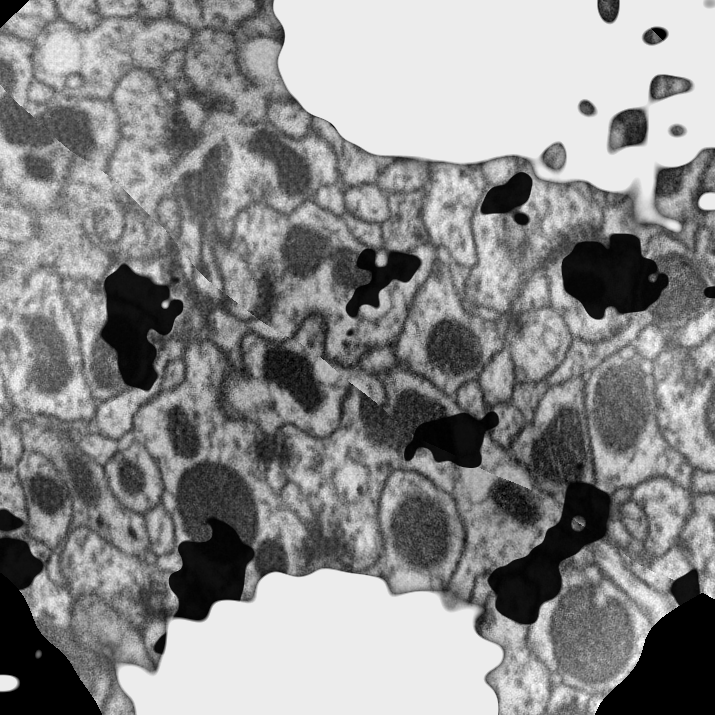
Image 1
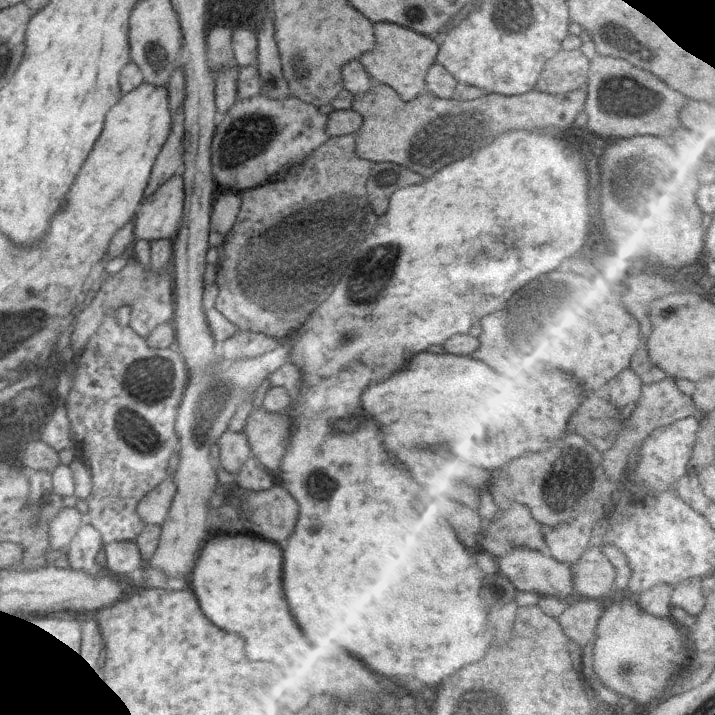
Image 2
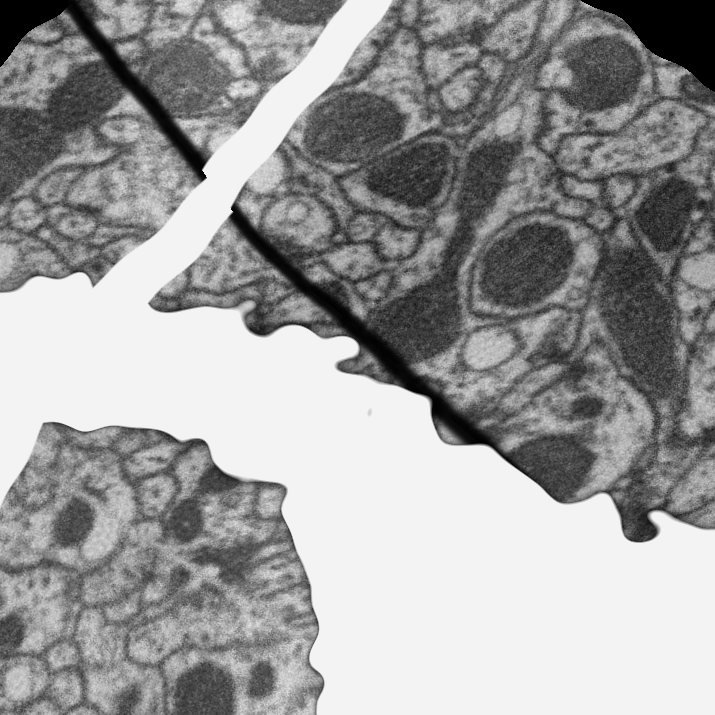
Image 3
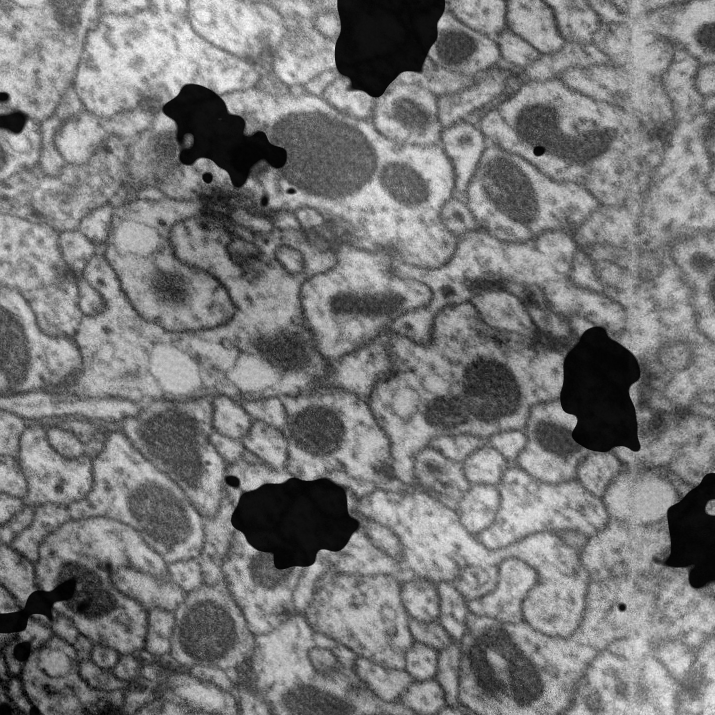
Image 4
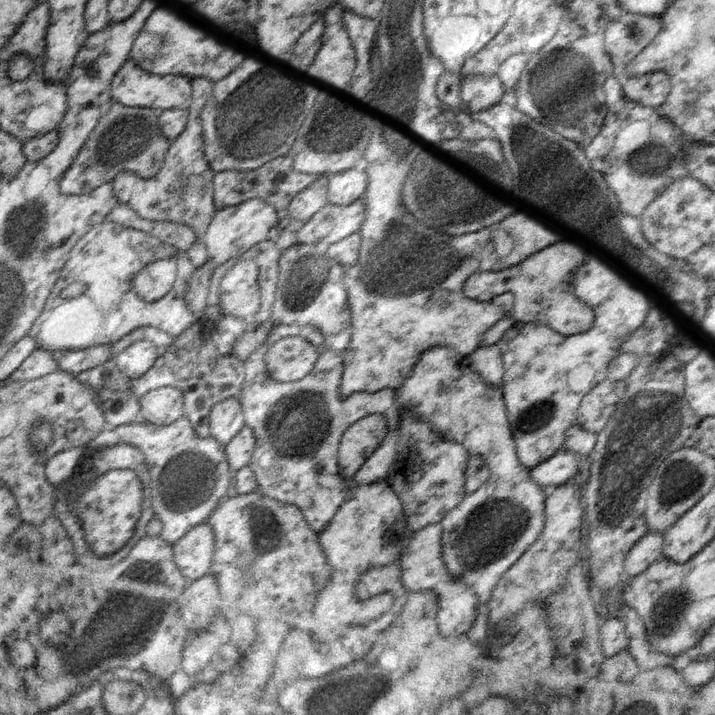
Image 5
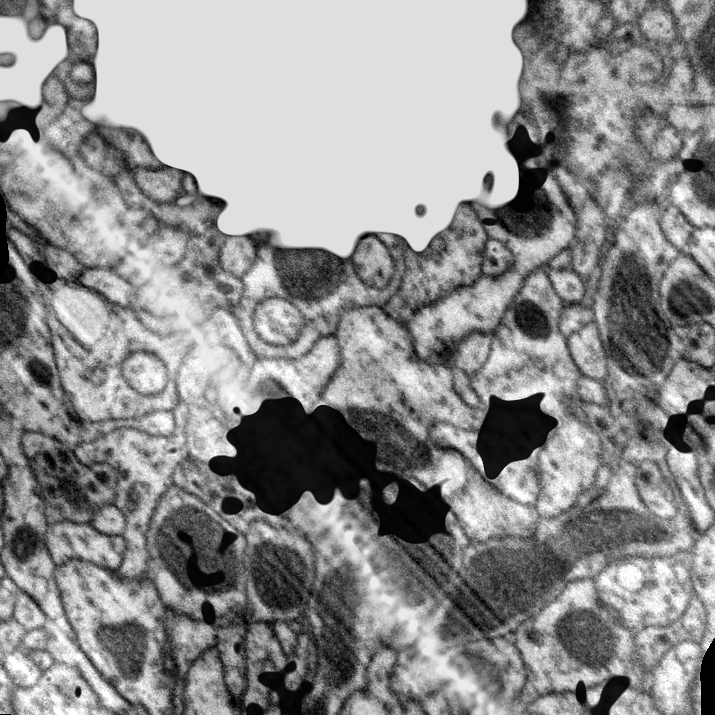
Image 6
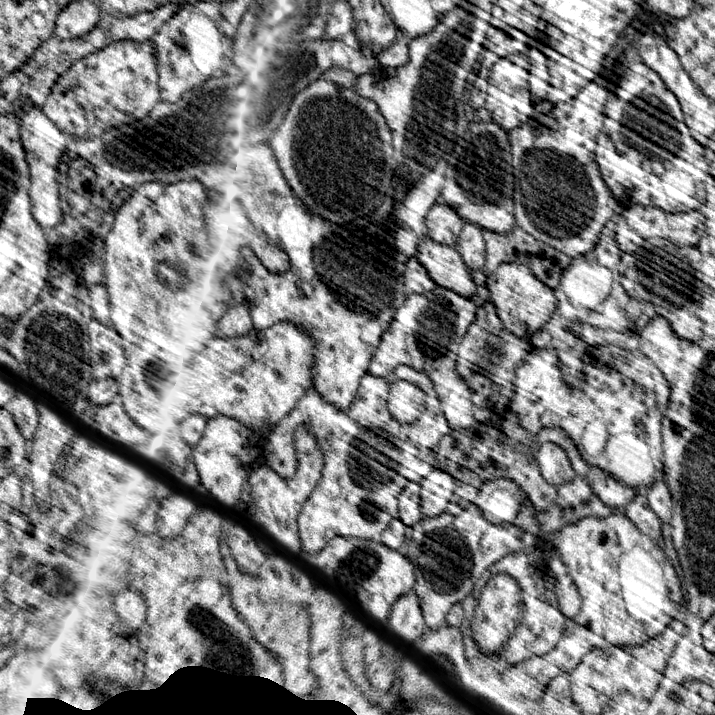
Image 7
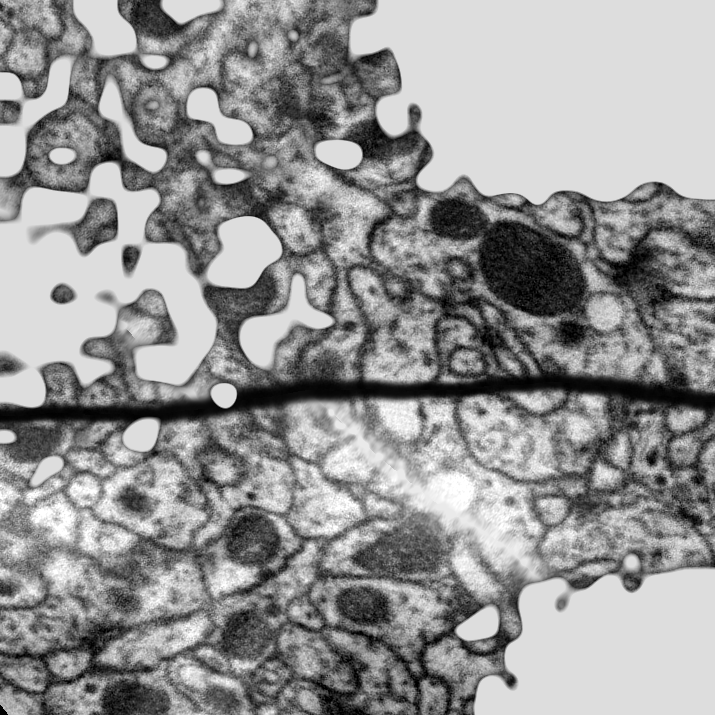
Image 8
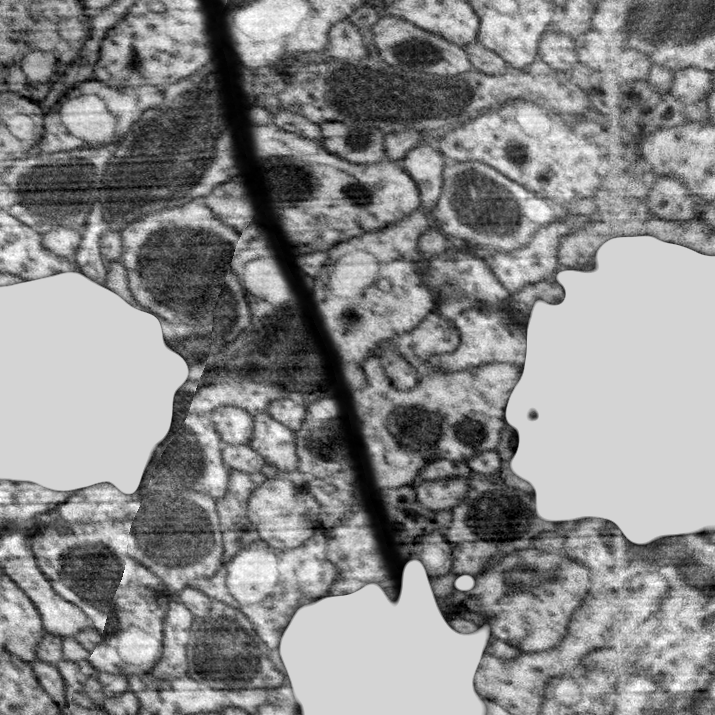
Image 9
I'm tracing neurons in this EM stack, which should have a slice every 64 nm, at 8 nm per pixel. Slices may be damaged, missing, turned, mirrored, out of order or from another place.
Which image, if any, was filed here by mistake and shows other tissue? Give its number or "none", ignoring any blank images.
2

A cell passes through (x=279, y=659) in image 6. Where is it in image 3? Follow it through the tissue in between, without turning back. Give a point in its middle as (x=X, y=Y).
(x=456, y=94)

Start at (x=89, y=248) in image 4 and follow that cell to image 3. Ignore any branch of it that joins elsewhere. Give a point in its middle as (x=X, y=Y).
(x=619, y=187)

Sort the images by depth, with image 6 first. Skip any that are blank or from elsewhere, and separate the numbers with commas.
6, 5, 7, 9, 3, 1, 4, 8

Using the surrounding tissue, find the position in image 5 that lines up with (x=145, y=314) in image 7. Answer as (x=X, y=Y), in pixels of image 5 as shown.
(x=579, y=363)

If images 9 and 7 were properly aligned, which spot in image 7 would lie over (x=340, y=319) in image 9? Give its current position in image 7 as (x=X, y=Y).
(x=286, y=360)

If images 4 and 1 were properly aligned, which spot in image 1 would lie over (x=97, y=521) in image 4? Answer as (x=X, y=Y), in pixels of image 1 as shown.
(x=669, y=444)

